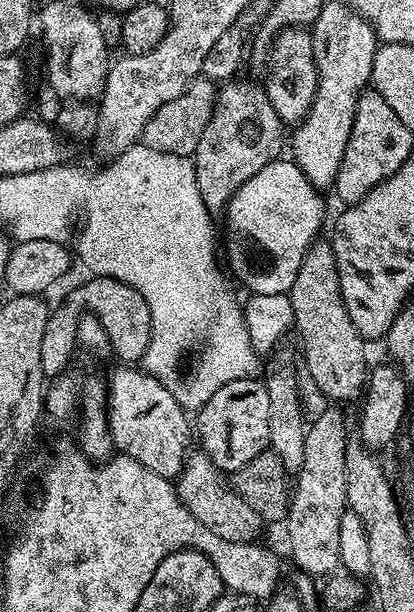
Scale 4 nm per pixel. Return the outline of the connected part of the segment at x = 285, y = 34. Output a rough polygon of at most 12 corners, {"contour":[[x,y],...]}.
{"contour":[[313,36],[273,38],[263,86],[282,124],[296,125],[317,88]]}

